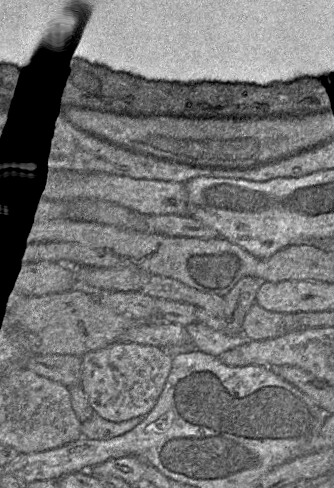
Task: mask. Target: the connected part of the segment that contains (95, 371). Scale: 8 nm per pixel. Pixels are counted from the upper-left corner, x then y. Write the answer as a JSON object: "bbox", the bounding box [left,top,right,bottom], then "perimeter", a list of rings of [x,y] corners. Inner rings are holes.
{"bbox":[81,342,173,422],"perimeter":[[[117,342],[91,351],[82,357],[81,387],[87,394],[92,408],[101,417],[122,422],[149,414],[156,406],[173,366],[173,356],[165,349],[133,342]]]}

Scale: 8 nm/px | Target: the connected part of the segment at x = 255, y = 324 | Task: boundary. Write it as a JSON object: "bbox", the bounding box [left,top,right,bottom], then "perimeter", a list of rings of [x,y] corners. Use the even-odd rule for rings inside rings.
{"bbox":[243,304,288,341],"perimeter":[[[254,304],[243,323],[243,335],[252,341],[270,340],[288,333],[285,314],[271,312]]]}

